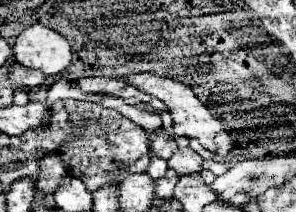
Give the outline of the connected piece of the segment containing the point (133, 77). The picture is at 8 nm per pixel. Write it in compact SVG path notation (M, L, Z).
M130 72L126 74L122 80L126 80L126 84L132 84L140 90L144 90L146 94L158 98L164 102L166 110L174 116L172 118L172 132L176 136L188 136L188 138L196 138L200 140L200 144L206 148L206 150L212 150L212 152L220 152L220 154L226 154L230 152L232 148L236 148L236 142L232 140L232 136L222 128L220 120L216 116L210 114L210 110L194 96L192 88L178 82L178 80L172 80L172 78L160 78L152 72Z

